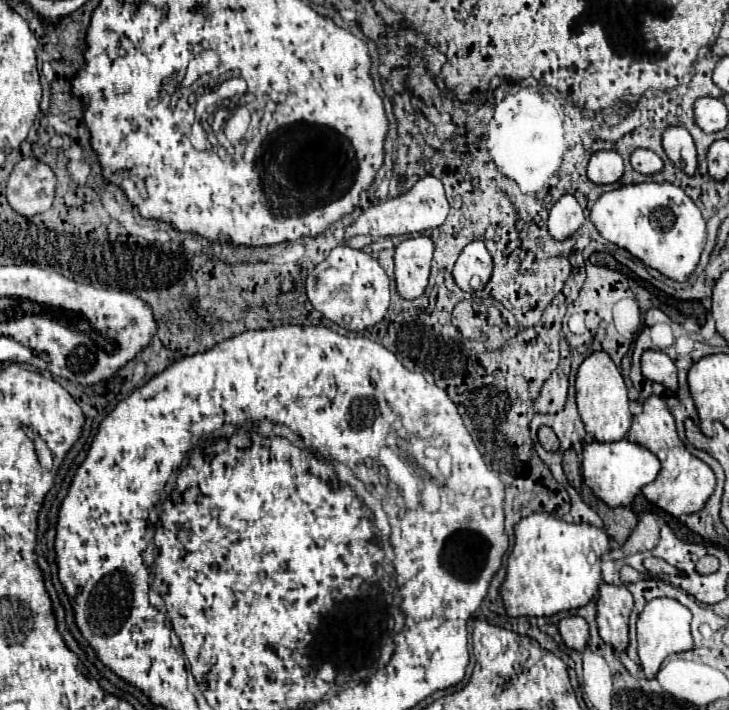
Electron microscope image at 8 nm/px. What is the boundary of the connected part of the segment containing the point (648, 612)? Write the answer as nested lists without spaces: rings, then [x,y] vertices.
[[[656,598],[646,604],[636,626],[638,628],[638,656],[640,656],[646,678],[654,678],[664,658],[670,656],[672,652],[688,652],[694,648],[690,622],[692,622],[692,612],[674,598]]]

